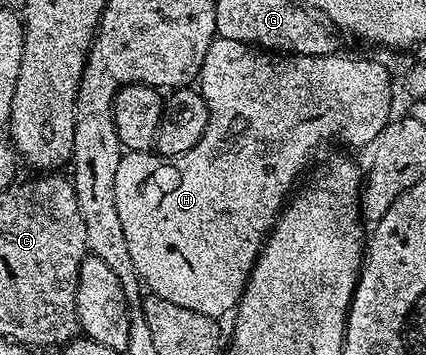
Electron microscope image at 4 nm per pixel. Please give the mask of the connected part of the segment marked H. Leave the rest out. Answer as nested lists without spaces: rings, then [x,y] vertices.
[[[215,36],[202,60],[200,74],[200,92],[202,98],[208,103],[208,127],[204,131],[200,143],[196,143],[196,147],[192,147],[192,151],[172,158],[163,157],[154,151],[148,153],[123,152],[120,167],[116,167],[116,211],[120,211],[120,223],[124,226],[124,239],[128,239],[128,251],[132,255],[132,263],[136,263],[136,271],[143,286],[153,296],[168,299],[168,303],[176,303],[180,307],[188,307],[200,315],[222,319],[227,312],[227,316],[237,306],[238,300],[242,298],[246,280],[250,277],[254,266],[254,260],[257,259],[258,252],[262,249],[262,242],[266,240],[266,234],[273,229],[274,222],[282,212],[282,206],[287,200],[288,194],[295,188],[294,180],[301,175],[302,168],[309,163],[314,148],[321,141],[328,140],[329,137],[347,136],[348,144],[366,145],[366,147],[373,146],[374,142],[378,140],[383,127],[392,120],[392,112],[390,113],[392,79],[390,83],[389,71],[378,61],[365,61],[362,57],[332,56],[279,55],[277,52],[246,44],[245,41]]]

